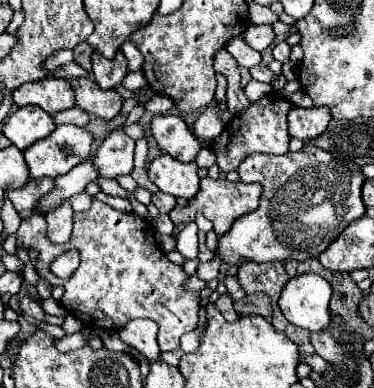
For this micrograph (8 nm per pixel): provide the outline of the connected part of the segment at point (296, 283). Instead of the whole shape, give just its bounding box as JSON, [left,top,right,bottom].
[278,274,332,332]

